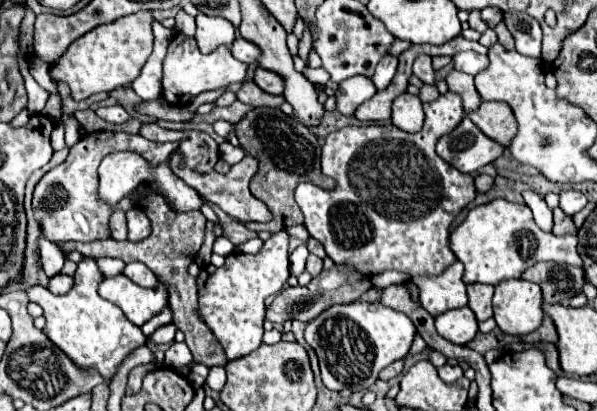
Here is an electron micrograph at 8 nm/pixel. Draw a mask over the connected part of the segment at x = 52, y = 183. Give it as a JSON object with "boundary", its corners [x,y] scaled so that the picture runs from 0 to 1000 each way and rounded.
{"boundary":[[[156,321],[156,326],[142,326],[126,355],[119,355],[116,380],[106,399],[99,399],[95,409],[82,414],[65,448],[59,453],[59,472],[55,472],[55,521],[59,535],[65,545],[69,574],[75,574],[85,589],[102,589],[102,584],[132,584],[132,589],[152,589],[152,584],[176,584],[186,579],[186,560],[183,560],[183,521],[193,506],[203,511],[219,511],[223,491],[229,487],[229,477],[209,477],[199,496],[193,501],[179,501],[162,482],[162,409],[166,394],[186,375],[186,370],[199,370],[199,365],[219,365],[236,375],[243,389],[250,394],[273,394],[286,365],[293,365],[290,350],[266,350],[266,345],[253,345],[240,331],[223,331],[223,326],[209,326],[209,321]]]}

